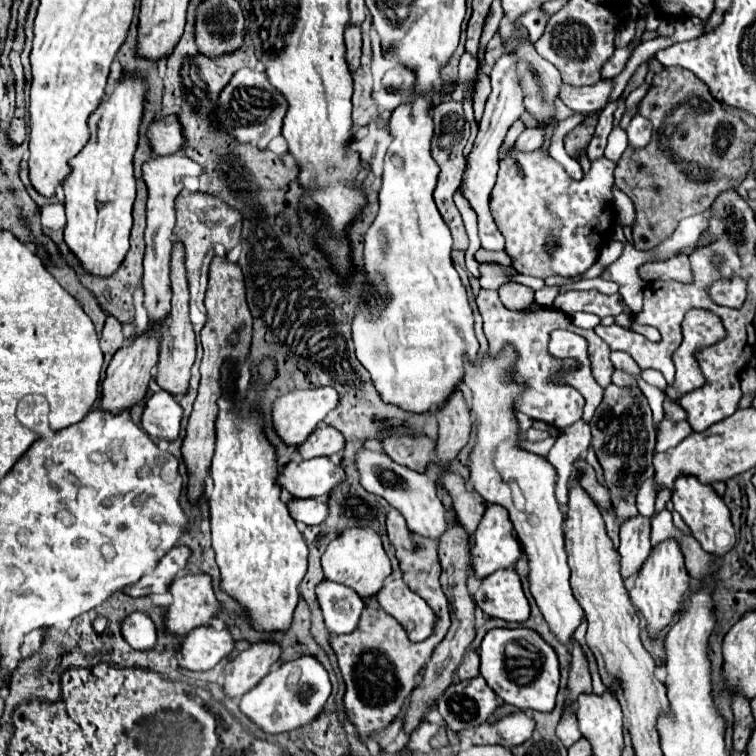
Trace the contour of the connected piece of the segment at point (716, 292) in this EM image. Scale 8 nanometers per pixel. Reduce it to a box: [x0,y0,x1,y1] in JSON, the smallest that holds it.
[709,276,747,308]

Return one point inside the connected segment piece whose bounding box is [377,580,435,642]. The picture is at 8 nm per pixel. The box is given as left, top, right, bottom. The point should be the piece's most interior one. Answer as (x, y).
(409, 609)

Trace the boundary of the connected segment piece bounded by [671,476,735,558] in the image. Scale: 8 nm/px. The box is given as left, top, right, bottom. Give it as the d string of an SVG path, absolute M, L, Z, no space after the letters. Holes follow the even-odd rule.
M681 476L677 482L675 482L675 492L673 492L673 498L671 498L673 506L675 506L675 512L679 512L679 516L683 518L683 522L689 526L693 538L701 544L701 548L717 558L723 558L735 544L735 530L733 530L733 524L731 524L731 516L729 516L729 508L725 506L723 498L719 498L715 494L715 490L711 486L705 486L701 484L697 478L693 476ZM725 532L729 536L729 544L727 546L719 546L715 542L717 534Z

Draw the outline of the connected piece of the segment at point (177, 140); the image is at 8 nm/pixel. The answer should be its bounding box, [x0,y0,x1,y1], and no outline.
[147,116,185,156]

